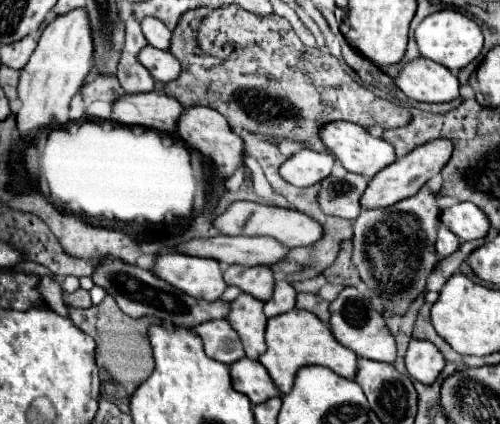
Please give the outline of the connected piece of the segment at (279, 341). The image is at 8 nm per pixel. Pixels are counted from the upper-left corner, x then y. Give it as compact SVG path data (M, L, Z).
M292 310L292 312L280 314L276 318L270 318L268 326L266 326L266 344L268 344L268 350L260 356L260 362L284 394L288 394L292 390L298 368L304 368L310 364L326 366L342 378L350 378L350 380L356 378L358 356L350 348L342 346L330 334L330 328L320 318L312 316L310 312Z

